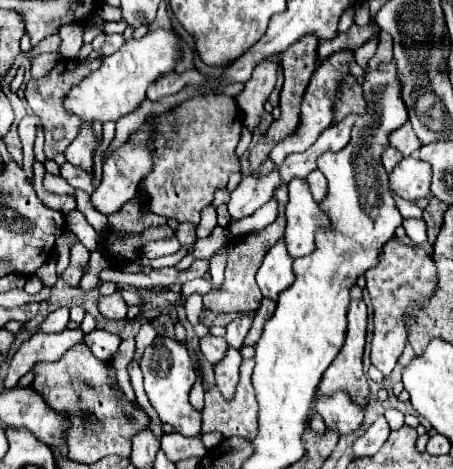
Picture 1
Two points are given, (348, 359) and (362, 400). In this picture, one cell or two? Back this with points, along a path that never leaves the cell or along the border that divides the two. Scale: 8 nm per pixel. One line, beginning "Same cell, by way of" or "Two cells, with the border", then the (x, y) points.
Same cell, by way of (361, 400)

